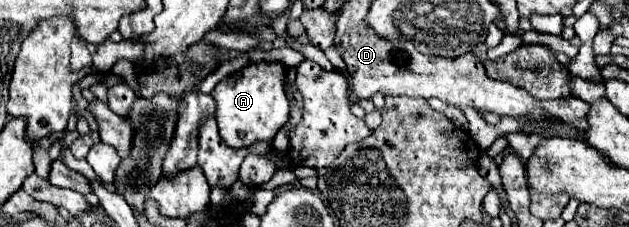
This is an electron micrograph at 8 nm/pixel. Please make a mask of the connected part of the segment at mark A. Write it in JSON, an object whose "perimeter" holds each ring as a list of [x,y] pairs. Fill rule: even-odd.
{"perimeter":[[[250,63],[244,69],[222,79],[212,97],[216,101],[216,121],[220,135],[228,147],[242,149],[258,141],[270,143],[278,129],[288,121],[288,99],[284,95],[284,65],[280,63]]]}

